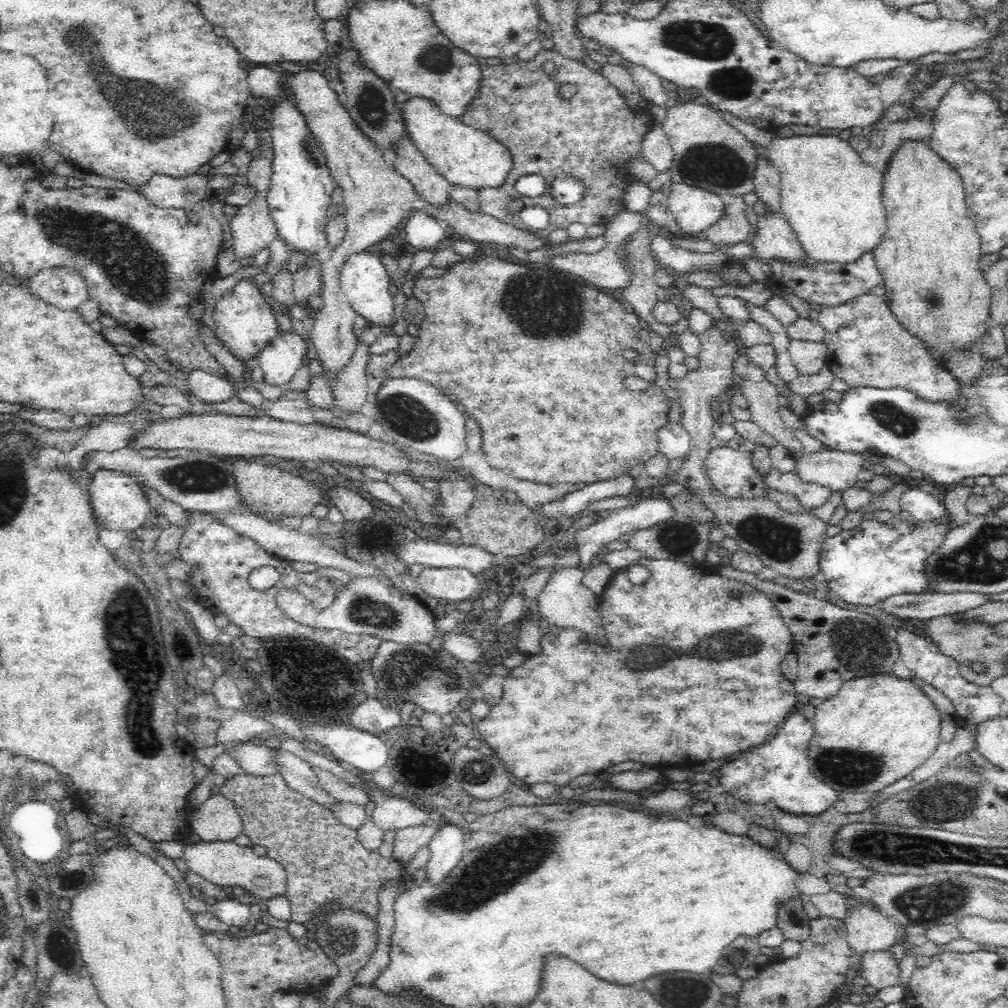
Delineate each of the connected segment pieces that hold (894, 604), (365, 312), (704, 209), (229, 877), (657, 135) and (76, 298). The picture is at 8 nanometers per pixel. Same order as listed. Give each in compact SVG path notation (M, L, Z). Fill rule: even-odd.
M978 592L934 594L895 594L878 604L886 614L902 620L923 620L961 613L990 601L990 595Z
M365 251L351 257L344 265L340 281L342 293L358 316L362 316L372 326L382 326L384 330L392 330L396 318L394 318L394 299L389 290L390 278L386 266L377 255Z
M672 184L666 190L668 211L676 217L679 234L701 235L727 212L720 195L687 184Z
M201 841L191 846L186 845L183 858L190 870L220 887L230 889L233 886L240 886L248 890L250 896L260 898L260 900L272 900L276 896L286 894L285 868L271 858L257 856L252 847L238 846L234 842Z
M654 125L642 140L642 158L652 164L658 172L666 172L672 166L674 153L661 125Z
M72 267L43 268L27 282L37 296L64 310L78 309L89 296L85 279Z

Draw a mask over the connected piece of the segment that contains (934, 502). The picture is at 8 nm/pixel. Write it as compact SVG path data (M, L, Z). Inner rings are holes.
M908 488L900 494L898 507L906 510L915 520L937 521L948 518L948 512L938 498L931 496L920 488Z

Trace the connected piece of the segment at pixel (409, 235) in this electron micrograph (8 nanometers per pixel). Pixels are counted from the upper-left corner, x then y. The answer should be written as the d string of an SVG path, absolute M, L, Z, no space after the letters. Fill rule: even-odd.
M415 212L415 216L407 221L405 226L405 236L408 243L419 251L430 251L438 246L438 242L442 242L451 234L439 221L428 217L424 212Z

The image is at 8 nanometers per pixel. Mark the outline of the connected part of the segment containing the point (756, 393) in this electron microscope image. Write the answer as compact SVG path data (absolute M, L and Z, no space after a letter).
M738 380L737 389L747 400L752 422L778 439L782 446L785 446L795 455L803 452L802 443L783 425L778 412L780 392L775 384L766 380L759 382L756 380Z

